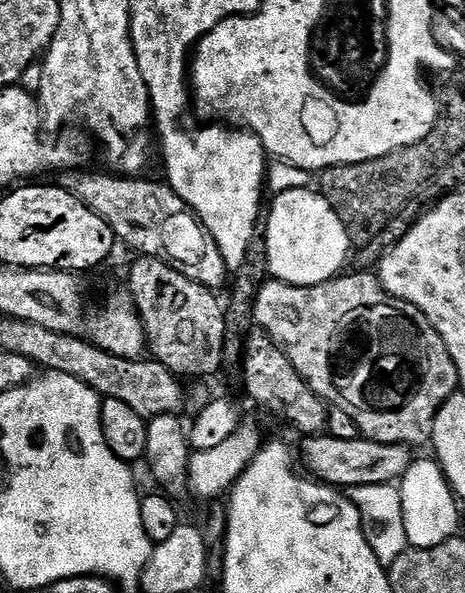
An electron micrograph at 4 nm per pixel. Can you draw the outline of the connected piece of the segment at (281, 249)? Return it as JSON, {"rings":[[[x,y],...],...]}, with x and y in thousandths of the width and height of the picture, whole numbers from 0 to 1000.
{"rings":[[[654,315],[649,319],[617,320],[615,325],[606,327],[591,327],[587,337],[578,359],[576,354],[572,359],[576,373],[572,376],[572,423],[568,423],[568,433],[578,440],[578,465],[596,476],[624,479],[628,484],[673,484],[680,479],[692,479],[701,472],[720,469],[740,454],[735,450],[744,444],[748,427],[755,428],[757,411],[751,406],[751,395],[744,393],[742,379],[729,371],[727,363],[718,359],[708,342],[699,339],[697,331],[673,317]]]}

